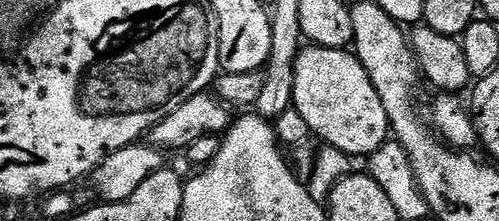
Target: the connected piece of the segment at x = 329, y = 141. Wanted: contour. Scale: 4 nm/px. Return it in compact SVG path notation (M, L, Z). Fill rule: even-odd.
M307 45L295 58L295 80L293 81L293 108L305 119L310 134L322 141L326 146L335 147L350 157L357 155L374 156L382 143L388 142L391 122L385 113L385 105L381 105L381 97L377 97L377 89L373 89L373 81L369 73L361 65L361 61L350 50L325 49Z

